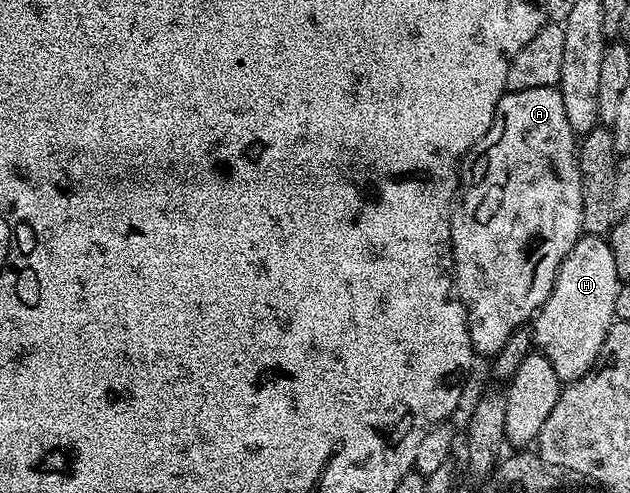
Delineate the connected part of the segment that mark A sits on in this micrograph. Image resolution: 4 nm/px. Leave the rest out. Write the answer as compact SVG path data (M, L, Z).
M557 87L524 89L523 91L507 90L498 102L494 124L462 161L458 193L450 217L450 249L452 252L454 291L466 311L466 324L468 325L470 340L479 356L493 357L498 355L500 349L504 349L504 341L508 341L508 337L512 337L515 329L527 326L534 316L541 311L544 301L548 301L548 297L552 293L552 285L556 281L556 273L560 269L564 257L568 257L572 245L576 245L581 234L583 234L582 178L578 168L576 136L572 125L568 123L568 113L564 113L564 97L559 93Z

